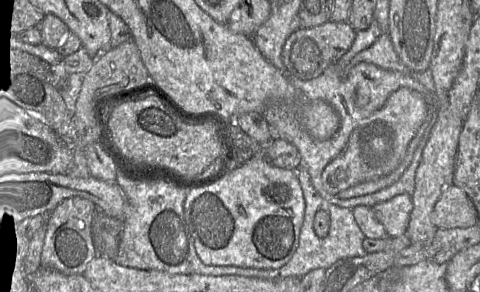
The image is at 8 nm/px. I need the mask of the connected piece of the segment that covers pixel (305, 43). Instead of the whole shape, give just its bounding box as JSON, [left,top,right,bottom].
[282,21,356,80]

